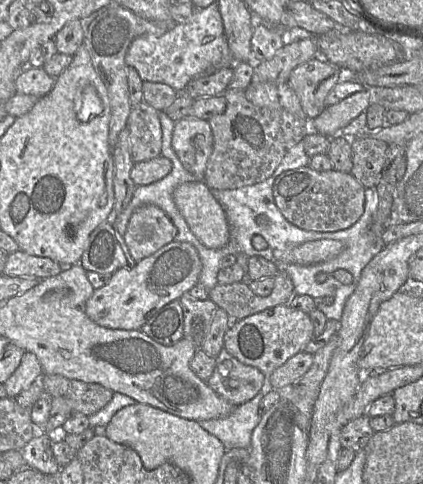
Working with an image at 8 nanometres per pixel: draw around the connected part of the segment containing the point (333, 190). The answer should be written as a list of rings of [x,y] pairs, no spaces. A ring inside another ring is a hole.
[[[309,165],[282,172],[273,183],[274,202],[291,224],[307,231],[335,232],[352,226],[364,210],[365,187],[350,173],[317,171]]]

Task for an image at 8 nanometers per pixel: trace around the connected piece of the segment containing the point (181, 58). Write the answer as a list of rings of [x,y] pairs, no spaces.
[[[218,3],[197,9],[193,21],[172,24],[162,35],[148,34],[135,38],[127,50],[125,63],[135,68],[143,81],[167,84],[176,92],[182,92],[199,75],[233,67],[235,61],[224,33]]]

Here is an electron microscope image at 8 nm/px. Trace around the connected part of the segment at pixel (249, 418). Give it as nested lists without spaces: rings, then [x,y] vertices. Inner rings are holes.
[[[268,379],[261,391],[250,401],[234,408],[232,413],[224,418],[199,421],[199,425],[215,436],[226,451],[234,448],[250,448],[251,436],[260,421],[260,402],[272,390]]]

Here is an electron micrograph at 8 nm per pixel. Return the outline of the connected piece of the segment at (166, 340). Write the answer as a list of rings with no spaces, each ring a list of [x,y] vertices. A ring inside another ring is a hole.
[[[173,300],[140,328],[146,336],[164,346],[173,346],[183,338],[183,312],[179,300]]]

